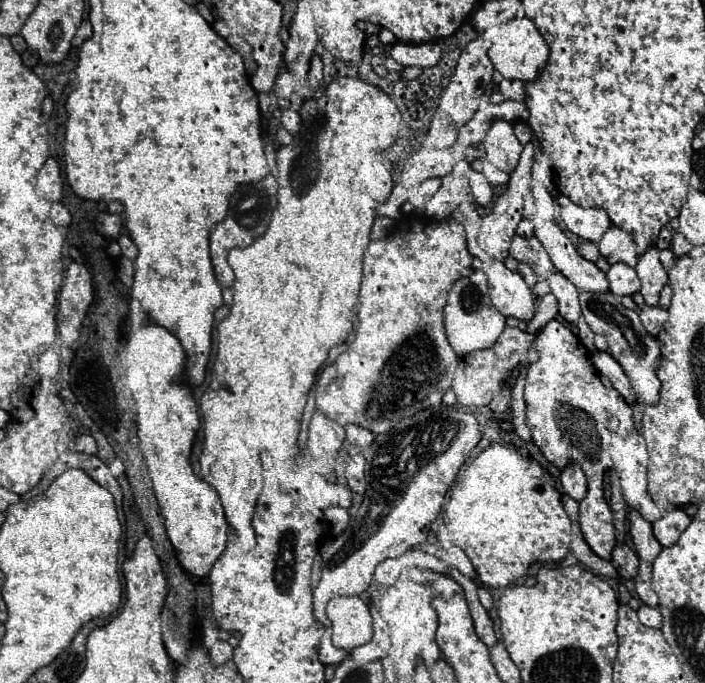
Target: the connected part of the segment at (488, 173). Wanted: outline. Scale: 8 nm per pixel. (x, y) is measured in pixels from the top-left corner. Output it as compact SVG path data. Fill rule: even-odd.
M489 163L485 165L485 171L483 171L485 179L491 183L491 185L505 185L507 183L507 173L505 171L499 171L495 167L491 167Z

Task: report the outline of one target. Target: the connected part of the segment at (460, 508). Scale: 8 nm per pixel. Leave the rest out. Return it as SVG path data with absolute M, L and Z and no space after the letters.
M513 443L489 445L471 461L443 509L443 523L449 529L451 543L469 557L477 581L489 589L507 587L511 581L523 577L525 569L535 561L561 563L569 555L571 519L563 505L563 493L537 461L523 457Z

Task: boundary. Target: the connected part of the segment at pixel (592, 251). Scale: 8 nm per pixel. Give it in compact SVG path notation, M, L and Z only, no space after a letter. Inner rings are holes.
M583 241L579 247L577 247L577 251L583 255L583 257L587 257L589 261L597 261L599 259L599 251L597 251L597 245L593 243L593 241Z

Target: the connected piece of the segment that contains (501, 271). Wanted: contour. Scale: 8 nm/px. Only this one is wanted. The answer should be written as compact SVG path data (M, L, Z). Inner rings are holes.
M485 263L483 271L489 277L491 301L505 317L531 321L535 317L535 297L519 273L509 271L503 263Z

